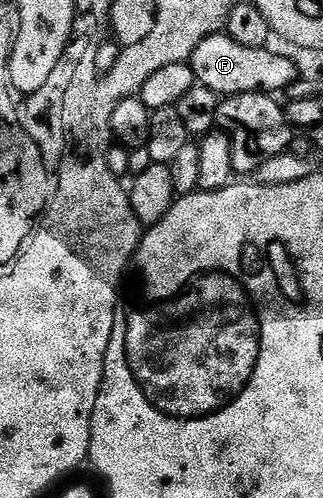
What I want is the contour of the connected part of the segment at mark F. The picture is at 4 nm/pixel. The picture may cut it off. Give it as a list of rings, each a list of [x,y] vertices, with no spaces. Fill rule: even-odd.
[[[225,33],[210,35],[200,45],[196,45],[194,54],[188,62],[194,71],[195,80],[201,86],[207,87],[219,97],[227,95],[243,95],[260,91],[263,93],[285,92],[300,77],[298,67],[286,55],[277,55],[266,47],[248,49],[248,45],[240,45],[232,41]]]

